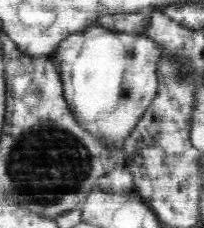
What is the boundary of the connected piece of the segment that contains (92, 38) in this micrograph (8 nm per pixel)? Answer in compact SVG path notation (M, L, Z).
M100 24L84 27L64 38L52 57L63 82L63 94L88 131L122 147L128 134L142 119L158 90L157 60L161 50L144 34L112 31Z

